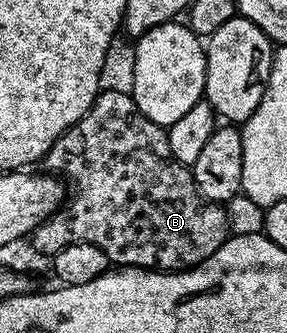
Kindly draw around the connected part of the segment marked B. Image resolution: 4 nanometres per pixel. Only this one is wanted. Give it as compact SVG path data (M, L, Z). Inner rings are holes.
M100 89L99 95L95 97L95 102L89 108L89 112L85 112L85 116L81 116L81 120L77 120L77 124L70 126L55 141L53 148L49 148L45 165L47 165L46 169L48 171L62 176L68 183L70 183L69 181L75 182L75 195L72 198L70 195L66 199L65 204L60 206L54 214L49 215L29 236L29 243L31 242L32 248L37 253L44 254L47 260L54 259L55 254L61 252L61 248L69 248L69 244L85 244L88 242L97 248L101 248L101 252L105 252L108 263L114 264L116 267L138 268L156 272L178 272L195 266L198 262L203 262L209 256L213 256L213 252L217 252L217 248L221 248L221 244L229 236L229 215L226 209L220 203L207 202L199 195L195 178L191 175L191 167L181 164L173 156L173 152L167 143L166 129L157 124L153 124L153 120L145 117L141 112L141 108L137 108L135 99L131 97L126 89Z

